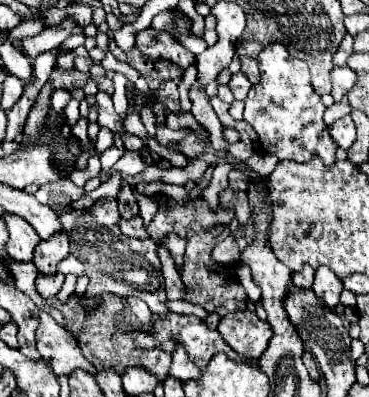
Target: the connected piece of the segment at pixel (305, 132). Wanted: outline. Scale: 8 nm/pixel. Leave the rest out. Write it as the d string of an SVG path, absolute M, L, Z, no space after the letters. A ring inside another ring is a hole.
M282 43L268 45L258 55L262 81L254 85L246 97L244 121L256 131L258 145L262 151L282 159L292 159L298 163L310 161L314 157L322 159L324 165L334 165L336 143L324 125L324 111L320 95L310 85L310 71L302 59L296 59L288 53Z

